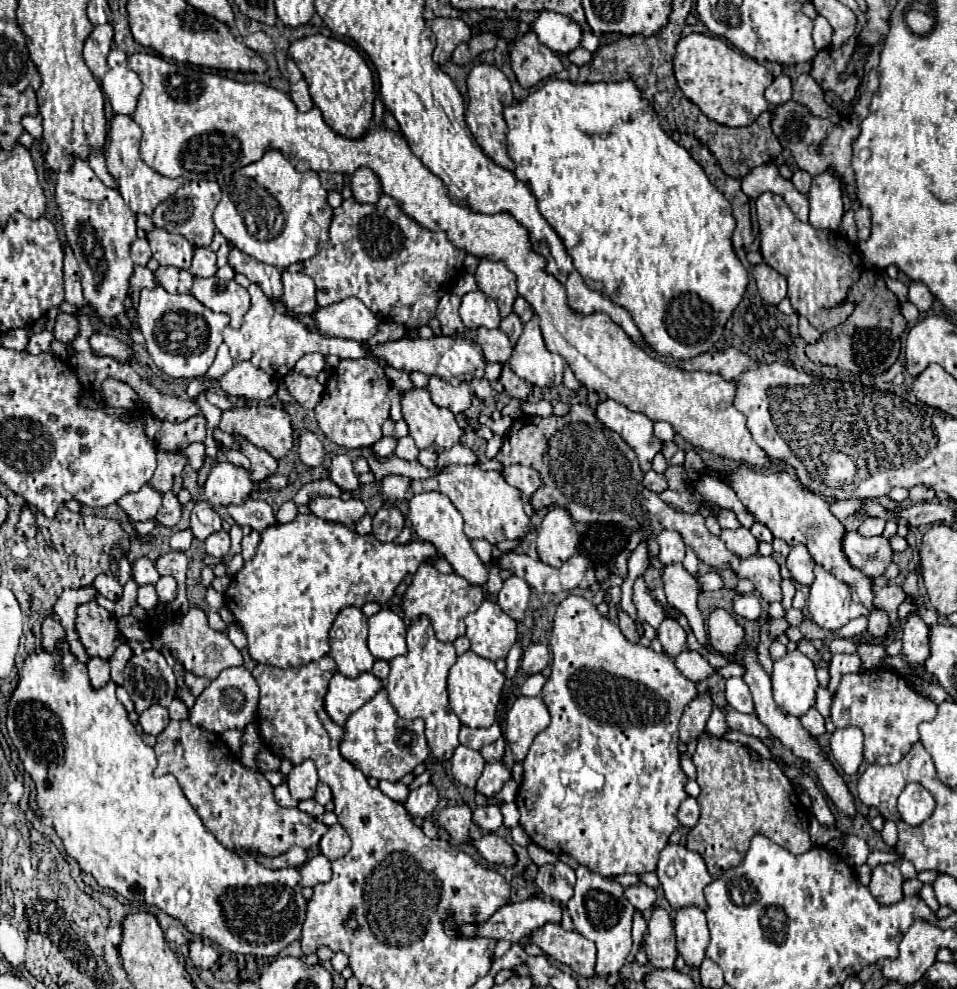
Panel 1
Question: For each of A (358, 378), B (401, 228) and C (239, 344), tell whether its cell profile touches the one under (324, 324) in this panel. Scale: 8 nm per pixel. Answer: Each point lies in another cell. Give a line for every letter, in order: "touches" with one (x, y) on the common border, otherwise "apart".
A: apart
B: touches (356, 298)
C: touches (339, 336)

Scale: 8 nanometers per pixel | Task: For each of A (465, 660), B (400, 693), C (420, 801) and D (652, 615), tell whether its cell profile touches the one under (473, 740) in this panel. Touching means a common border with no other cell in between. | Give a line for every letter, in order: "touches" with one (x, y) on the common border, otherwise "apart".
A: touches (479, 727)
B: touches (458, 735)
C: apart
D: apart

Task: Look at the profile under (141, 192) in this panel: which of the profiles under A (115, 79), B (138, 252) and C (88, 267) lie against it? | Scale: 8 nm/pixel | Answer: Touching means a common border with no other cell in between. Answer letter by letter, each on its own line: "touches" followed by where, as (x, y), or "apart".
A: touches (123, 114)
B: apart
C: touches (125, 201)

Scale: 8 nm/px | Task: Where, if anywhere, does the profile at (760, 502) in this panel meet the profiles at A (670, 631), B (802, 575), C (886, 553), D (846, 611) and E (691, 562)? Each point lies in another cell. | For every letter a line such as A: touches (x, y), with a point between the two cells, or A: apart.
A: apart
B: touches (807, 551)
C: touches (851, 562)
D: touches (847, 585)
E: apart

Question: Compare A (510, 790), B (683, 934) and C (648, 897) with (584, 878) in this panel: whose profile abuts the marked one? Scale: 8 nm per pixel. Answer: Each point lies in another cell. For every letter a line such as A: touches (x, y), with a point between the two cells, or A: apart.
A: apart
B: apart
C: touches (627, 899)

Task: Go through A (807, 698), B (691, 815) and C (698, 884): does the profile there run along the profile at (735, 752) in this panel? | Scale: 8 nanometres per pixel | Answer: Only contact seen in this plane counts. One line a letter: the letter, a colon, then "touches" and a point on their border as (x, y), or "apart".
A: apart
B: touches (699, 813)
C: touches (702, 858)

